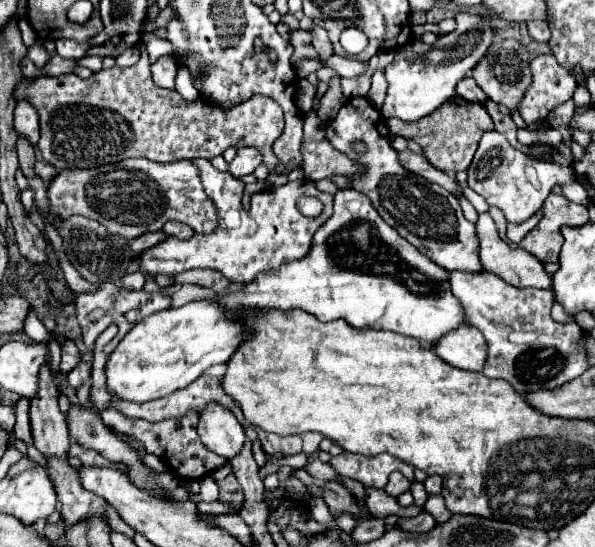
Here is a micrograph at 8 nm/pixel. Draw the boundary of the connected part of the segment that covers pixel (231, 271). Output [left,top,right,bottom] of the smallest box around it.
[142,159,334,283]

